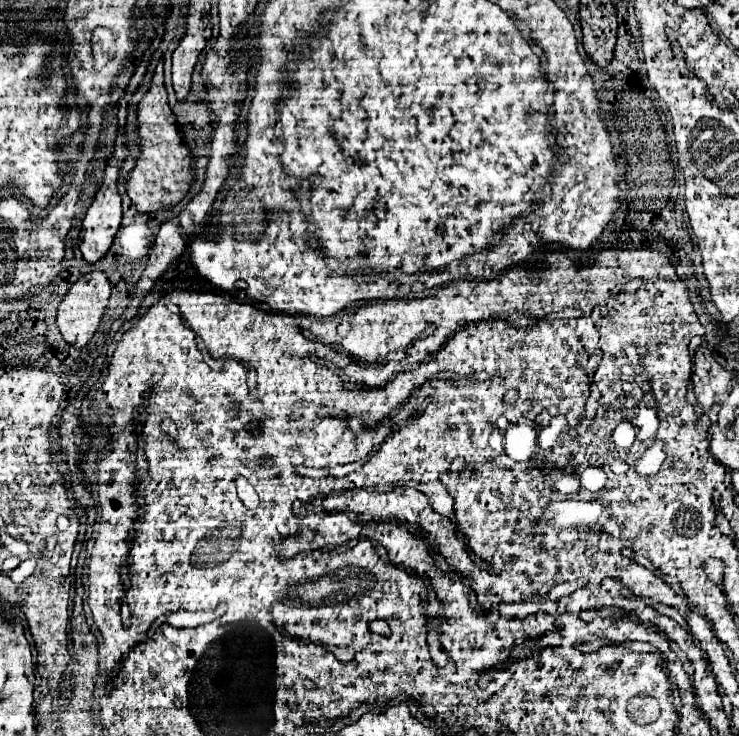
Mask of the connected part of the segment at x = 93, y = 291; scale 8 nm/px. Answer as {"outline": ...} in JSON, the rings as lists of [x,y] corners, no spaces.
{"outline":[[[86,272],[82,274],[66,292],[66,296],[62,298],[60,306],[58,306],[58,330],[62,334],[62,338],[74,346],[84,346],[92,334],[98,328],[98,322],[104,314],[104,308],[108,306],[108,298],[110,298],[110,282],[106,278],[104,272]]]}

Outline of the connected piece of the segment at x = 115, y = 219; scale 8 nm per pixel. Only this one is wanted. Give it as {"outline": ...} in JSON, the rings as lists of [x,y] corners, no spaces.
{"outline":[[[104,176],[82,220],[78,246],[84,260],[90,264],[100,260],[108,252],[122,220],[122,204],[116,188],[116,178],[118,176]]]}

